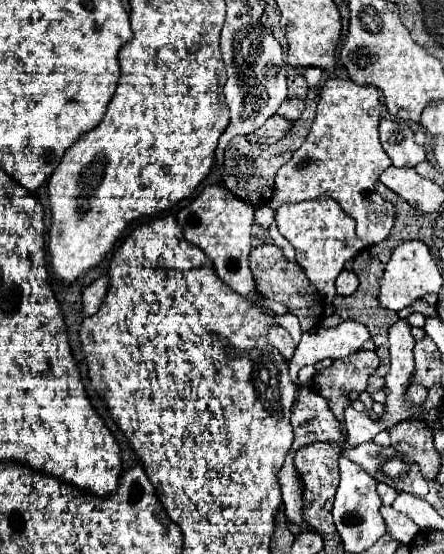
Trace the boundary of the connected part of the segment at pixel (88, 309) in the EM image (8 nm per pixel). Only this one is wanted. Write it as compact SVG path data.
M99 277L95 279L81 295L81 303L83 303L83 317L91 317L99 311L99 305L103 301L107 293L107 277Z

